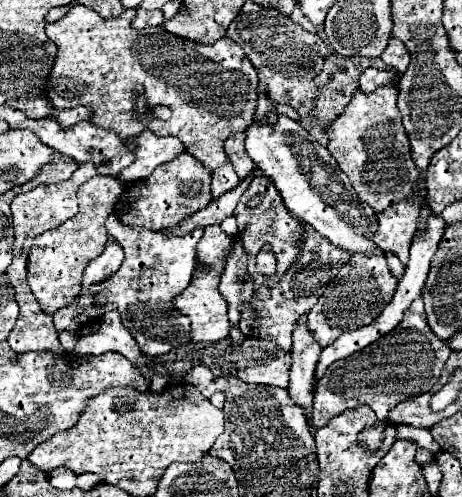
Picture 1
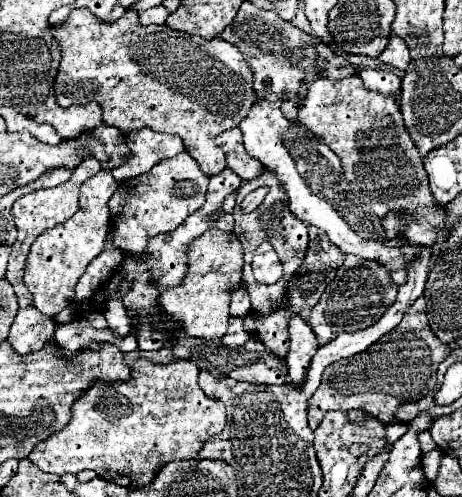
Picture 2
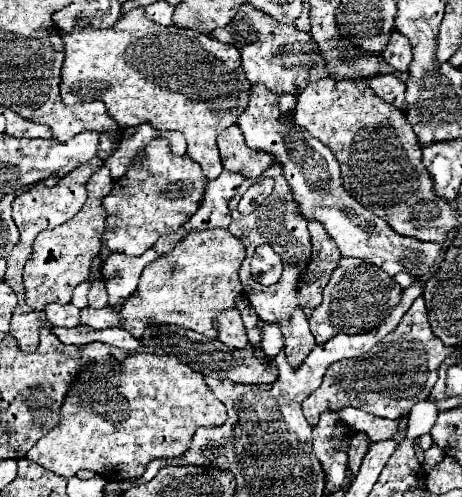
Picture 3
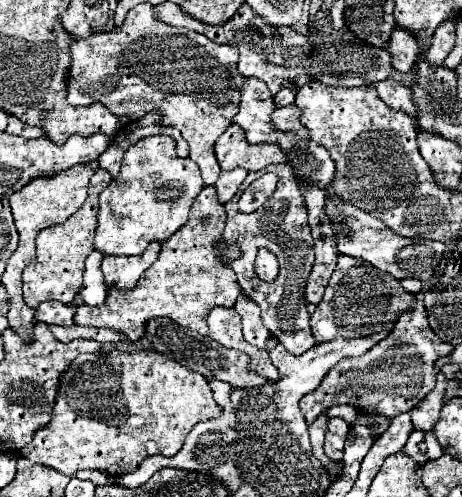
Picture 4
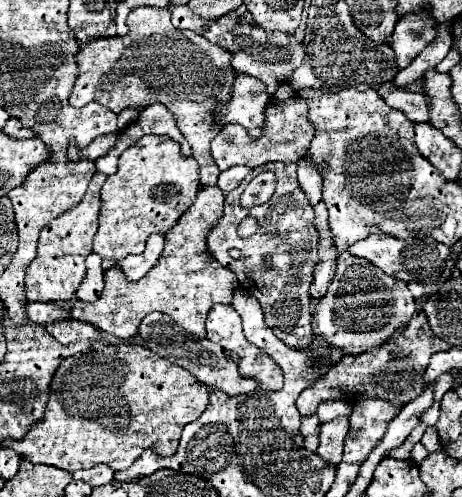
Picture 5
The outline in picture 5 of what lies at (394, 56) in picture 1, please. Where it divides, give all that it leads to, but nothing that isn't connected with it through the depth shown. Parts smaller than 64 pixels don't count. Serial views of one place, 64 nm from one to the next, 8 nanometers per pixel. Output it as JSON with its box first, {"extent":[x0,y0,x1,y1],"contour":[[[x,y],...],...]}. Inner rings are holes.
{"extent":[390,10,436,68],"contour":[[[422,10],[420,16],[410,14],[398,20],[390,46],[396,54],[398,68],[406,68],[422,48],[436,38],[436,22],[432,20],[430,12]]]}

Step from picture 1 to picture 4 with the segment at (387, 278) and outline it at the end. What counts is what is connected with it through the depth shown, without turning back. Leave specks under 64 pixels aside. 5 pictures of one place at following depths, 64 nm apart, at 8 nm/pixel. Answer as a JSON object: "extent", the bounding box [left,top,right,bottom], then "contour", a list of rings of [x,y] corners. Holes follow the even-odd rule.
{"extent":[310,256,416,342],"contour":[[[340,256],[336,270],[326,286],[324,298],[310,316],[310,326],[316,342],[328,342],[334,336],[358,338],[394,326],[394,318],[414,306],[416,296],[400,286],[400,280],[372,268],[372,264],[348,256]]]}

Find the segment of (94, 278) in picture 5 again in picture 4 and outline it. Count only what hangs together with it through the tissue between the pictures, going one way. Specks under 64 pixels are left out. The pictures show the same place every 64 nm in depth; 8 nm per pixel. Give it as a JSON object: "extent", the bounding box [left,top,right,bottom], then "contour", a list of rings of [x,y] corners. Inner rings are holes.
{"extent":[80,250,108,306],"contour":[[[96,250],[86,258],[86,272],[84,272],[84,284],[80,288],[80,294],[84,296],[84,302],[88,306],[100,306],[108,296],[108,290],[100,272],[100,262],[102,262],[102,254]]]}

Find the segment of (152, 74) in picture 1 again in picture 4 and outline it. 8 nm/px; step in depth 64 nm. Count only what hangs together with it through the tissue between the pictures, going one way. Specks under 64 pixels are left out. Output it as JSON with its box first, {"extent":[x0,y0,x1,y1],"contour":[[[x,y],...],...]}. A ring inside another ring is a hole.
{"extent":[68,4,244,186],"contour":[[[138,4],[126,14],[122,26],[116,26],[112,32],[90,34],[88,38],[72,38],[70,44],[70,68],[68,68],[68,104],[88,106],[92,102],[102,102],[116,118],[140,120],[144,114],[158,110],[162,114],[164,126],[174,126],[182,132],[184,140],[190,146],[190,158],[200,166],[206,186],[212,186],[220,174],[220,166],[214,154],[214,142],[226,128],[232,124],[234,114],[240,106],[240,88],[244,86],[244,76],[236,70],[238,48],[222,46],[208,40],[204,34],[198,34],[188,28],[176,28],[160,22],[150,4]]]}

